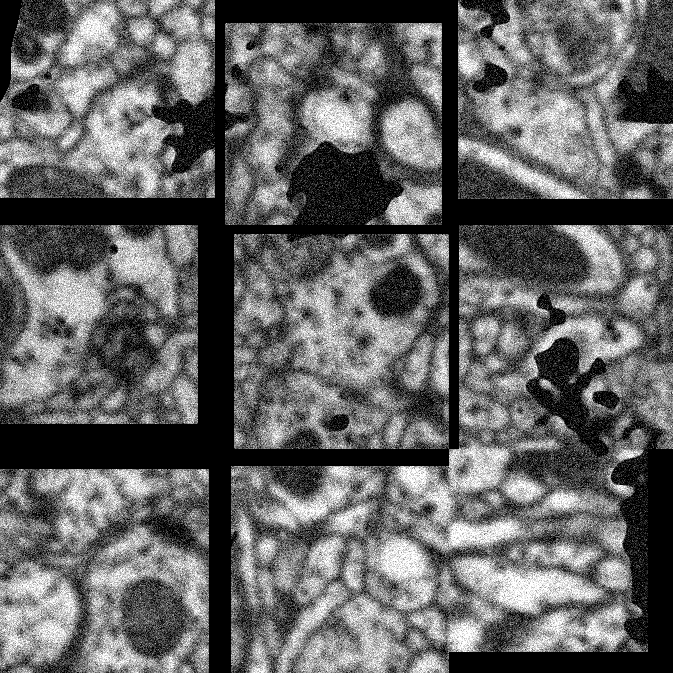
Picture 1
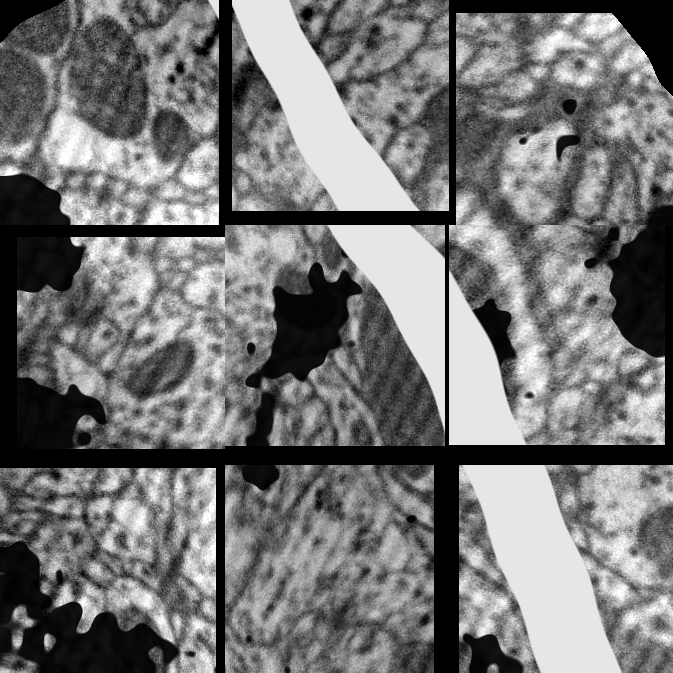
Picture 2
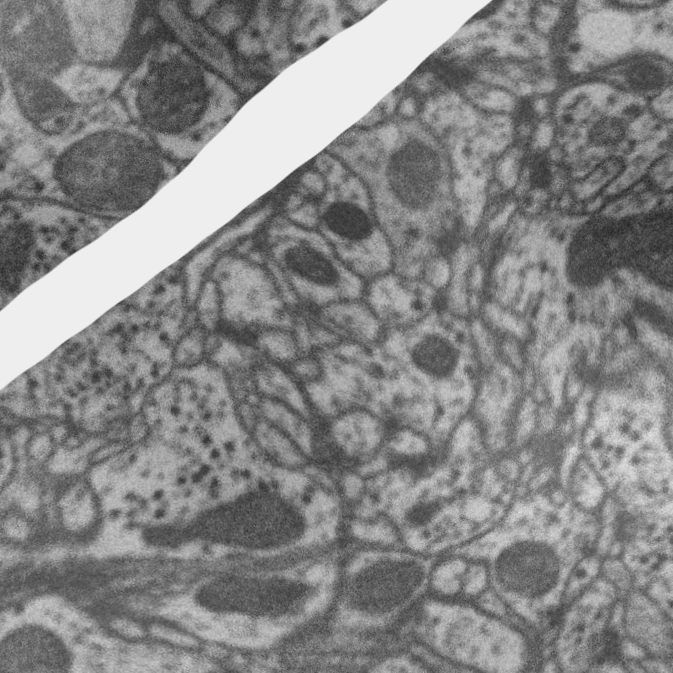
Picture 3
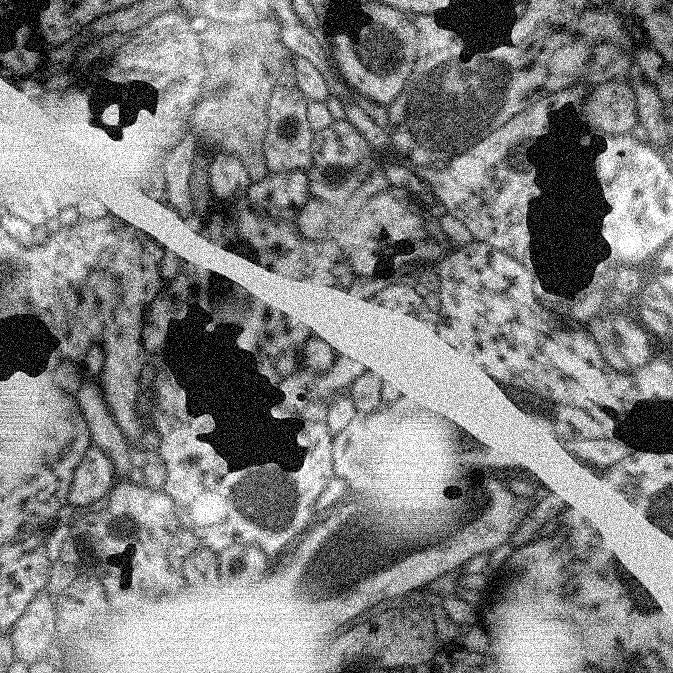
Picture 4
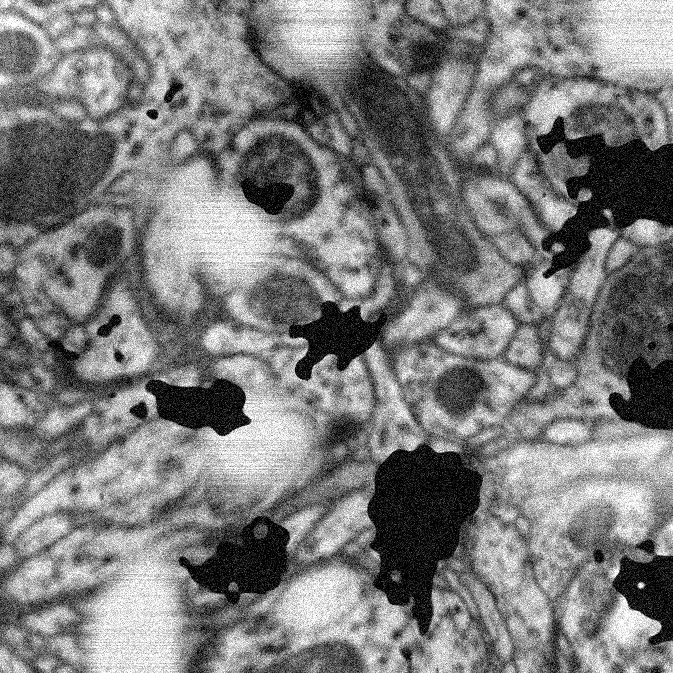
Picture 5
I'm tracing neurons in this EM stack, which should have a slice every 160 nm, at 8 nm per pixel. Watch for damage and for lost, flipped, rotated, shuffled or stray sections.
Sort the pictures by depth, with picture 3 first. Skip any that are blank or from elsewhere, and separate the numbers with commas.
3, 4, 2, 1, 5

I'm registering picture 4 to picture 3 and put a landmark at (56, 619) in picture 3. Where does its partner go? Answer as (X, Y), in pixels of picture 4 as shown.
(656, 481)

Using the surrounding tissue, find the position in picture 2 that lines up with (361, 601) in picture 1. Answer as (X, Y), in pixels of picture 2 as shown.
(81, 522)

